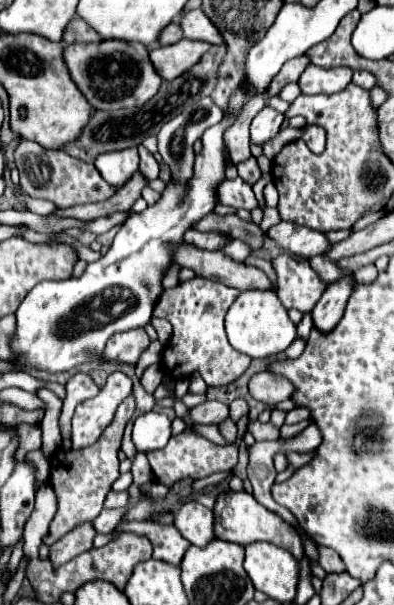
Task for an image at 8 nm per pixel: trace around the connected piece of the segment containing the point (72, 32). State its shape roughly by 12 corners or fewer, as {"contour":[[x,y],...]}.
{"contour":[[81,17],[63,33],[67,45],[99,43],[101,37]]}

